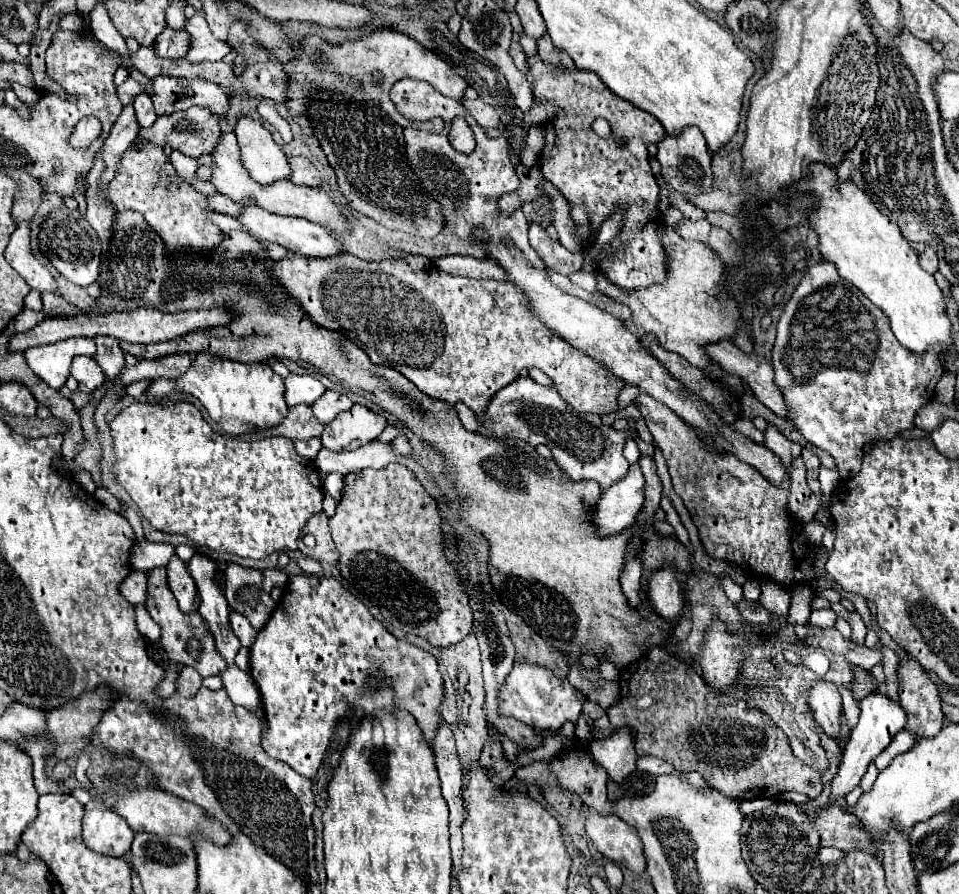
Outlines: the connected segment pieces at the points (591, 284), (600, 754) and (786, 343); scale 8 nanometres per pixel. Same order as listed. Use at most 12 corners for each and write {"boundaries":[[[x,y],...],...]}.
{"boundaries":[[[581,271],[573,273],[575,285],[585,291],[595,291],[595,273],[587,275]],[[631,727],[593,741],[591,753],[621,783],[637,767]],[[821,261],[777,323],[787,419],[853,477],[943,375]]]}

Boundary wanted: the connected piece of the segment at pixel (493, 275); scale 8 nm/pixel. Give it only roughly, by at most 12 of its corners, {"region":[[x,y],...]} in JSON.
{"region":[[449,255],[437,267],[457,277],[507,279],[493,259]]}

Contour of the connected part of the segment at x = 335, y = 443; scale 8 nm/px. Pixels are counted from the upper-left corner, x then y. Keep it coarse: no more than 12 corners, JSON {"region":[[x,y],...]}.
{"region":[[353,405],[325,427],[329,451],[355,451],[371,443],[387,421]]}

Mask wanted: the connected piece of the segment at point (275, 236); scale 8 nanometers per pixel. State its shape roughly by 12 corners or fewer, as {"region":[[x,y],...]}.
{"region":[[241,207],[247,233],[303,257],[333,257],[343,245],[307,219]]}

